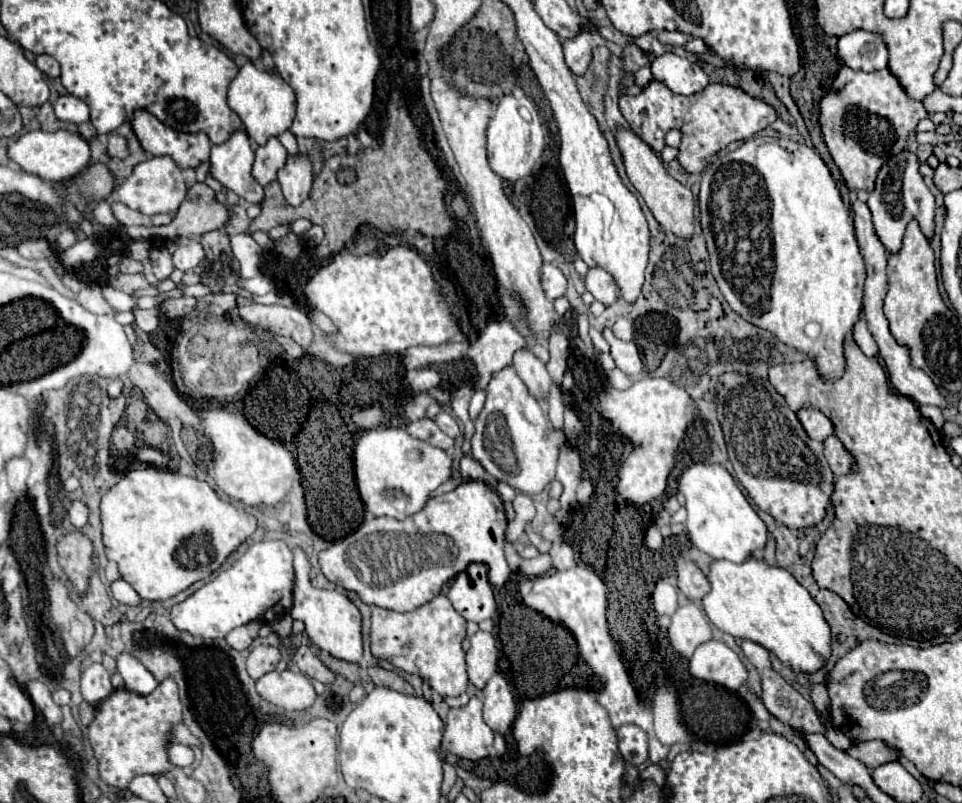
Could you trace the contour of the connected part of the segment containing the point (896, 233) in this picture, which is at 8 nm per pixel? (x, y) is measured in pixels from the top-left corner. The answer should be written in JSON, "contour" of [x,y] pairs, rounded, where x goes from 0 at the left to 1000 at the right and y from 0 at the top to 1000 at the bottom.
{"contour":[[[945,187],[932,192],[922,204],[918,204],[918,209],[914,212],[914,219],[912,219],[912,232],[905,239],[901,257],[907,269],[910,291],[926,316],[935,314],[939,289],[947,274],[953,274],[957,279],[957,286],[964,294],[964,299],[968,299],[972,294],[972,247],[966,239],[966,234],[962,232],[959,219],[955,217],[953,194]]]}

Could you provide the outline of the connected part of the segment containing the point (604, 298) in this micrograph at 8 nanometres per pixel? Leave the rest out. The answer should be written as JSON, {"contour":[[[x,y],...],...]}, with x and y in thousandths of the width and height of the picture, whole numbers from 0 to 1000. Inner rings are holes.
{"contour":[[[625,334],[612,336],[610,349],[608,349],[608,359],[616,366],[616,371],[621,376],[629,379],[631,384],[635,379],[639,379],[639,374],[641,374],[641,356],[637,351],[637,344]]]}

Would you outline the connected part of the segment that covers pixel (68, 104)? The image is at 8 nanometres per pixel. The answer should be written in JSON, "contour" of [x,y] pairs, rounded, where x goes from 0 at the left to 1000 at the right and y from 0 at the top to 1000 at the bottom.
{"contour":[[[61,120],[57,127],[57,142],[70,154],[93,152],[93,132],[78,120]]]}

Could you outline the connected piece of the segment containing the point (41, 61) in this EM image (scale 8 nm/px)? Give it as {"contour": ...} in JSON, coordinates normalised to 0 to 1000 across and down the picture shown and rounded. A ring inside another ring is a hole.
{"contour":[[[43,67],[43,70],[38,70],[36,72],[36,82],[43,87],[43,90],[47,90],[49,95],[61,95],[61,77],[57,75],[57,72],[53,72],[53,70],[49,70],[49,67]]]}

